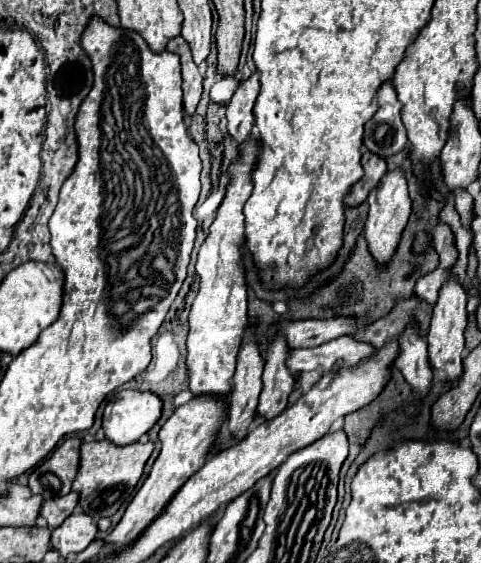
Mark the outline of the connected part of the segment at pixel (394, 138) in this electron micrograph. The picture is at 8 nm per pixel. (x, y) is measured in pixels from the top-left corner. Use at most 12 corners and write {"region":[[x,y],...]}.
{"region":[[391,83],[377,91],[379,111],[365,147],[387,159],[407,145],[401,101]]}

